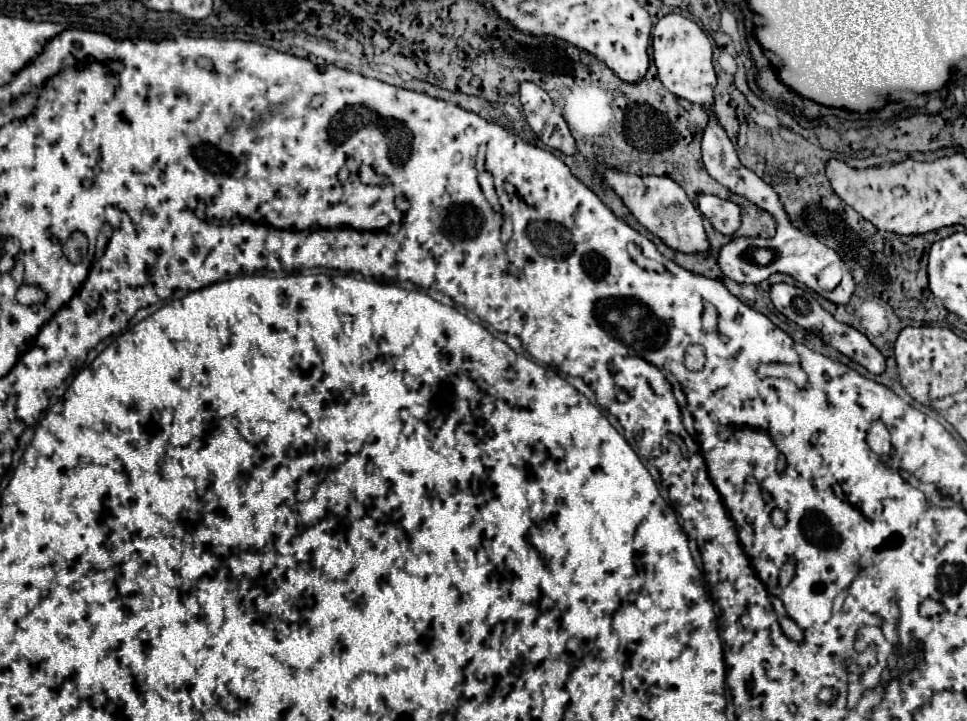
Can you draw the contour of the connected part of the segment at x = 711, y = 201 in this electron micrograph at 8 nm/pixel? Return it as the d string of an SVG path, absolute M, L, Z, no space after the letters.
M702 195L698 201L698 209L718 233L732 237L738 231L740 207L734 201L720 199L714 195Z

